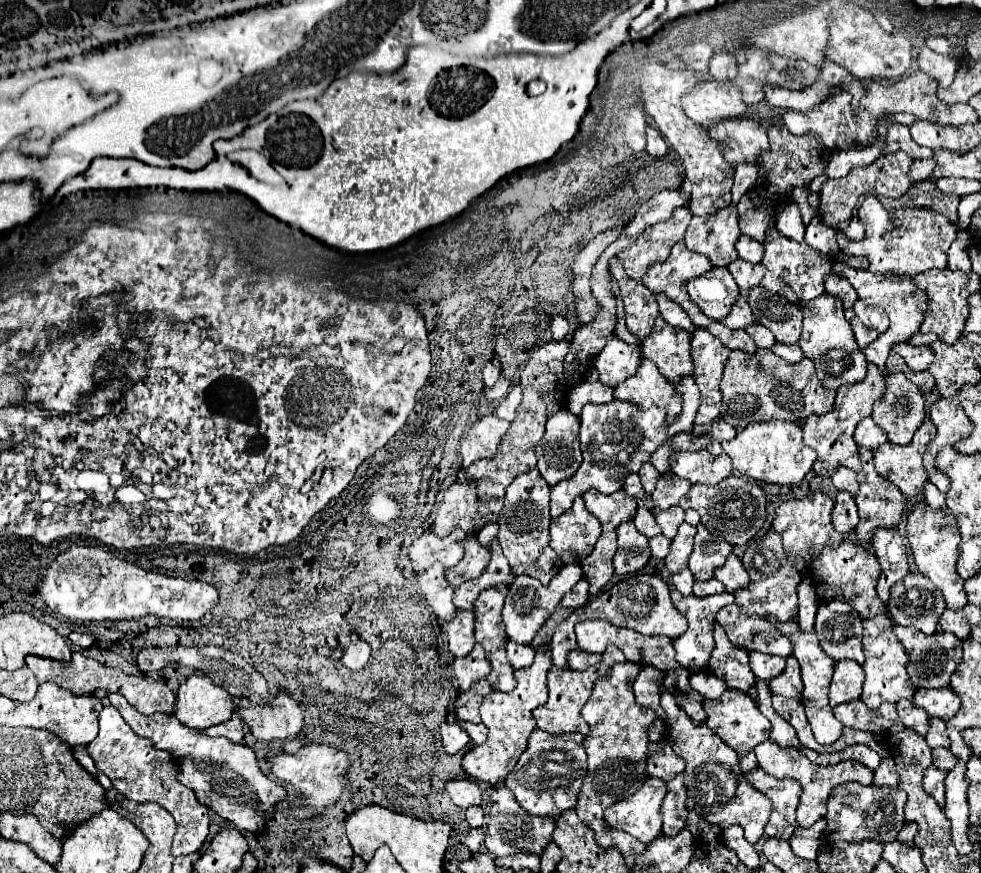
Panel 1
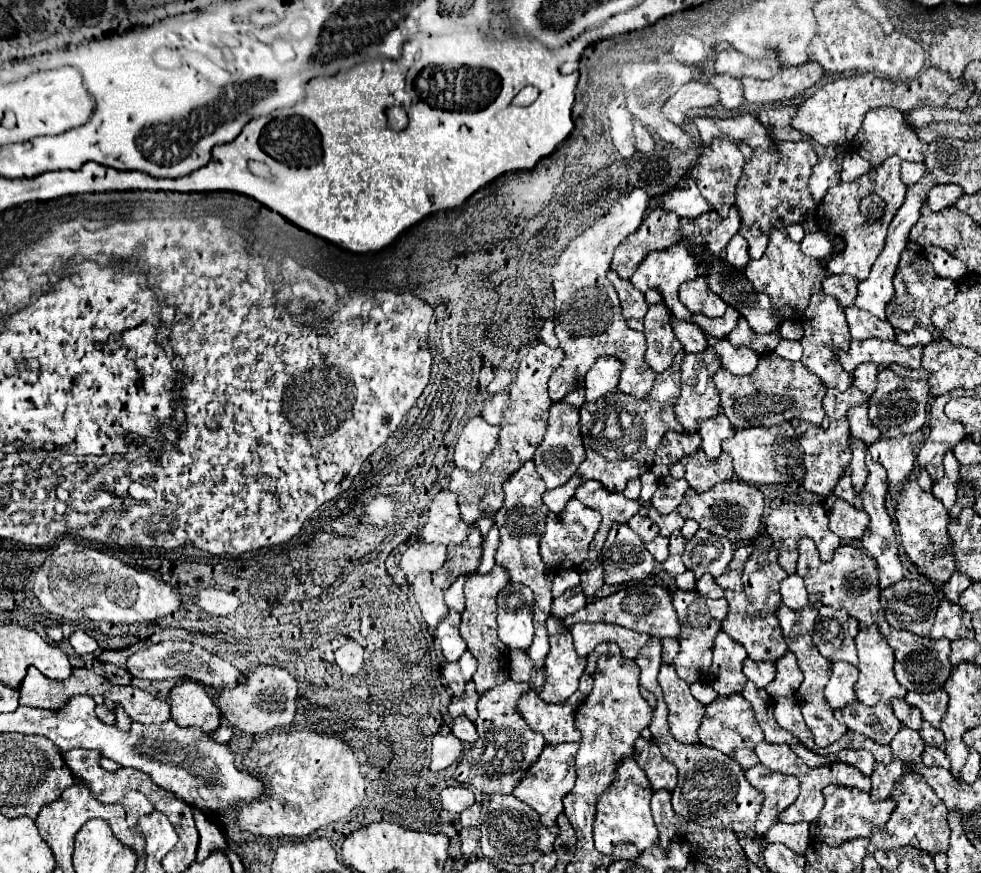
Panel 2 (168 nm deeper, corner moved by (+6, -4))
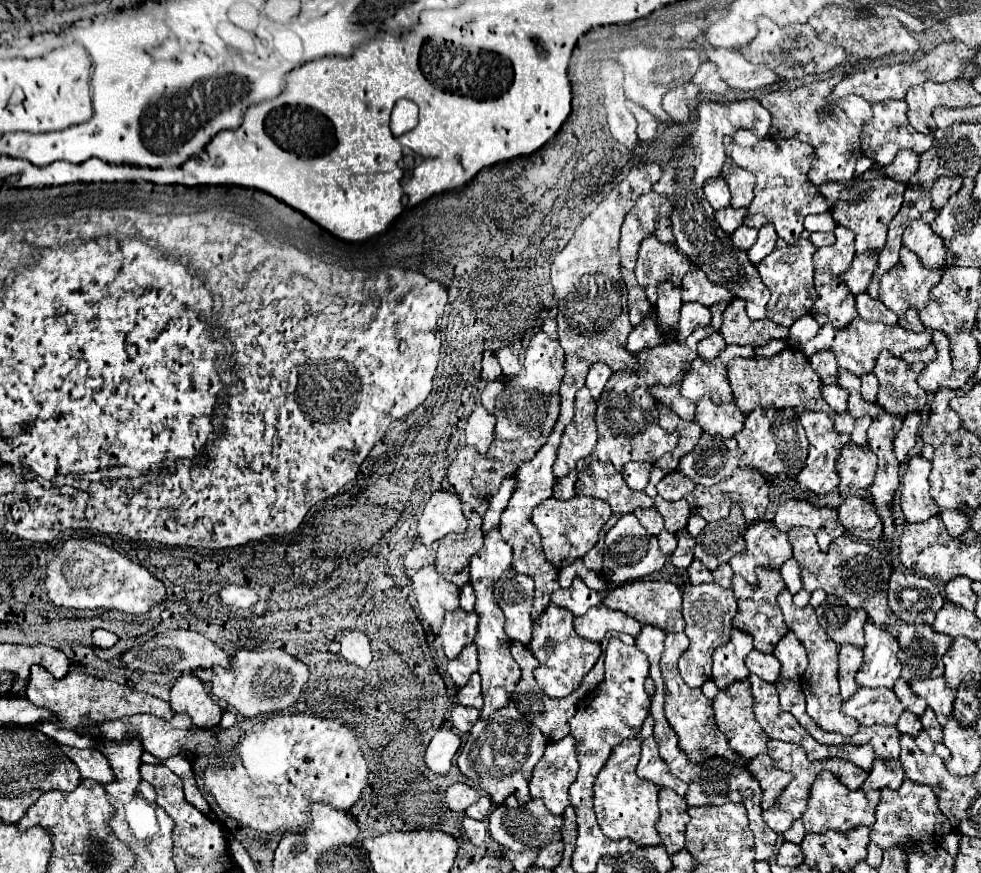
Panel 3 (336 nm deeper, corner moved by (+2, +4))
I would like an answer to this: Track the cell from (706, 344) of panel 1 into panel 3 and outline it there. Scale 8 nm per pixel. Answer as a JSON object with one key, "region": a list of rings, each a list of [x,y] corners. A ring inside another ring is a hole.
{"region":[[[725,346],[715,360],[695,358],[691,362],[689,372],[685,374],[681,382],[681,396],[693,402],[697,402],[701,396],[711,396],[715,404],[731,402],[733,396],[731,396],[731,386],[727,380],[727,364],[729,360],[737,356],[751,358],[753,348],[751,346]]]}

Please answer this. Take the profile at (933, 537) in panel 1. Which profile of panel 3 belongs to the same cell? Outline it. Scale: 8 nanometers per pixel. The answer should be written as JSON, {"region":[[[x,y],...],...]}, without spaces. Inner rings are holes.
{"region":[[[913,456],[907,462],[901,488],[901,510],[911,524],[939,514],[939,506],[929,494],[929,472],[931,464],[923,460],[923,456]]]}

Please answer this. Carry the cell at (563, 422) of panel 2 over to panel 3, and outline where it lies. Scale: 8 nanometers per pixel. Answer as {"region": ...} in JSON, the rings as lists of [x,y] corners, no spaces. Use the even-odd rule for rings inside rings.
{"region":[[[583,386],[575,396],[575,416],[563,430],[561,444],[557,448],[557,460],[553,464],[553,474],[557,478],[567,476],[577,460],[587,458],[597,444],[595,432],[595,400]]]}

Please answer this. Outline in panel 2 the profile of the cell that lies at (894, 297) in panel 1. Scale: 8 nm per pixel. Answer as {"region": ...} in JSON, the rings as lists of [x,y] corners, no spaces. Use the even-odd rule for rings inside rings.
{"region":[[[861,364],[855,372],[853,372],[853,386],[859,388],[863,394],[871,396],[877,388],[877,368],[871,364]]]}

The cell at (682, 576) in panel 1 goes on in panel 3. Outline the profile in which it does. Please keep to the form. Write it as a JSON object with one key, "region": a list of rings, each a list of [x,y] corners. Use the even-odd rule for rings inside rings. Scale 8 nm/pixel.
{"region":[[[693,560],[691,566],[687,568],[687,572],[689,572],[691,584],[703,584],[703,582],[711,582],[713,580],[711,578],[711,572],[699,560]]]}

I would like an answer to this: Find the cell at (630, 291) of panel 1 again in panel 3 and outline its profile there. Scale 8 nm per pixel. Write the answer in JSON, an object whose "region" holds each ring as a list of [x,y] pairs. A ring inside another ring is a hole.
{"region":[[[623,270],[623,280],[625,280],[627,290],[629,290],[629,314],[631,314],[631,324],[637,326],[637,324],[653,310],[653,306],[651,306],[651,302],[647,300],[645,290],[637,284],[633,272]]]}

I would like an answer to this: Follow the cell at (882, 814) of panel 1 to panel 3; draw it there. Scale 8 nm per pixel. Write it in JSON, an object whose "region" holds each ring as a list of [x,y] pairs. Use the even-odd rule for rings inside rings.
{"region":[[[823,770],[815,778],[809,798],[811,798],[809,808],[801,816],[801,822],[807,832],[827,832],[827,830],[847,832],[857,826],[871,826],[875,822],[875,806],[879,804],[877,790],[869,794],[865,794],[863,790],[849,790],[833,776],[833,772],[827,772],[827,770]]]}

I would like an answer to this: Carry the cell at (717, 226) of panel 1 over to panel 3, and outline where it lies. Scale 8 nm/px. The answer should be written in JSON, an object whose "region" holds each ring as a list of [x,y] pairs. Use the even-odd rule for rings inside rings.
{"region":[[[727,206],[727,208],[715,212],[715,220],[723,228],[723,232],[733,234],[745,220],[745,208],[731,208],[731,206]]]}

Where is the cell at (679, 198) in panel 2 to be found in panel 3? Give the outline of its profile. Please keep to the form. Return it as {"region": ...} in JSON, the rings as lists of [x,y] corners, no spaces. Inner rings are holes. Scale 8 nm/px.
{"region":[[[723,178],[707,180],[707,182],[705,182],[705,186],[703,186],[703,194],[705,194],[705,198],[709,200],[709,204],[711,204],[715,210],[729,206],[731,194],[729,194],[727,182],[725,182]]]}

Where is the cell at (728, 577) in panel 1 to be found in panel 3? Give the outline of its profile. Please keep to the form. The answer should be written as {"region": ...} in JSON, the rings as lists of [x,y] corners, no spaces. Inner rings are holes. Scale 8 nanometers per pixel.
{"region":[[[761,520],[749,526],[745,532],[745,552],[733,556],[729,566],[733,568],[733,574],[743,576],[751,584],[757,584],[757,566],[781,568],[781,564],[791,556],[793,548],[787,540],[787,534],[781,532],[773,522]]]}

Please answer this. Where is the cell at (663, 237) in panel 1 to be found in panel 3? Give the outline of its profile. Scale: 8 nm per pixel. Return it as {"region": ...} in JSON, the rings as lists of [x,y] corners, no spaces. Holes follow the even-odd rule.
{"region":[[[649,192],[637,200],[633,210],[625,216],[619,240],[621,266],[625,270],[633,270],[639,254],[639,244],[651,236],[657,228],[657,220],[661,216],[671,216],[671,202],[657,192]]]}

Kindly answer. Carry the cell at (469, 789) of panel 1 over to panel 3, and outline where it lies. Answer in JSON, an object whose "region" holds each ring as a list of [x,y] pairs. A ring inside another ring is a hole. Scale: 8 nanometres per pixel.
{"region":[[[457,782],[457,784],[447,788],[447,798],[445,800],[447,800],[447,804],[451,802],[451,808],[459,812],[459,810],[467,810],[471,804],[475,804],[479,800],[479,796],[481,794],[479,794],[477,788]]]}

